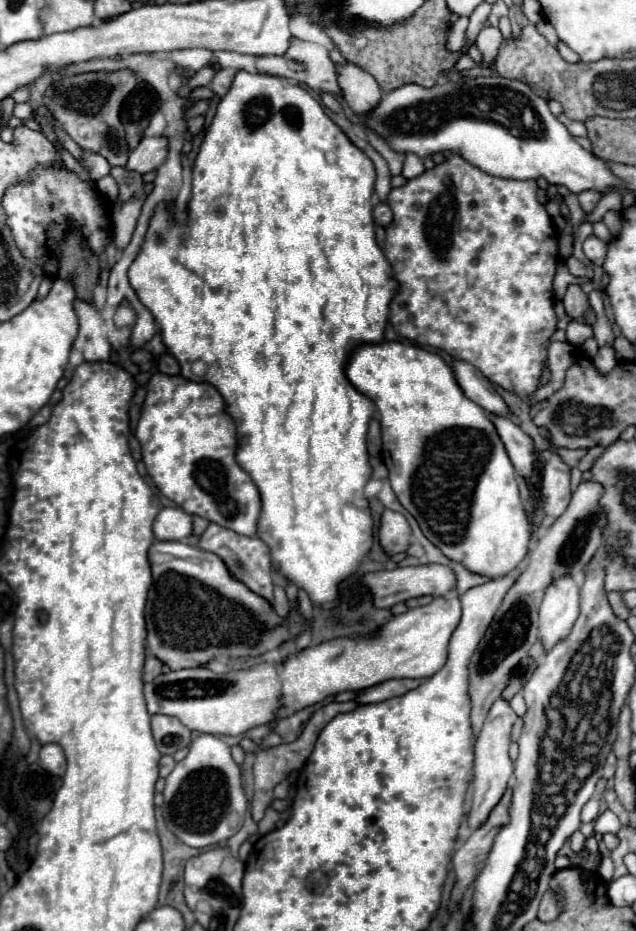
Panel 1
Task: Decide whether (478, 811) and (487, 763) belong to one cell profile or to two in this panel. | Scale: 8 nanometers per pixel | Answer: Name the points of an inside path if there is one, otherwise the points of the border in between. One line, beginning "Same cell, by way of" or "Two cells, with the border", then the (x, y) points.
Same cell, by way of (475, 809)

